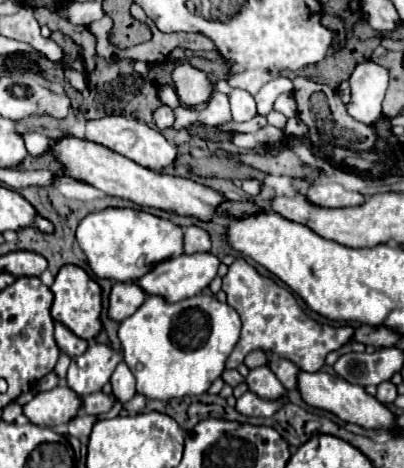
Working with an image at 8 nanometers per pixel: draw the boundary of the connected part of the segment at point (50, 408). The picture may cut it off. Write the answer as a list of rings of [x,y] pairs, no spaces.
[[[57,385],[51,391],[43,391],[23,407],[23,413],[35,425],[55,427],[65,425],[81,411],[81,397],[67,385]]]

